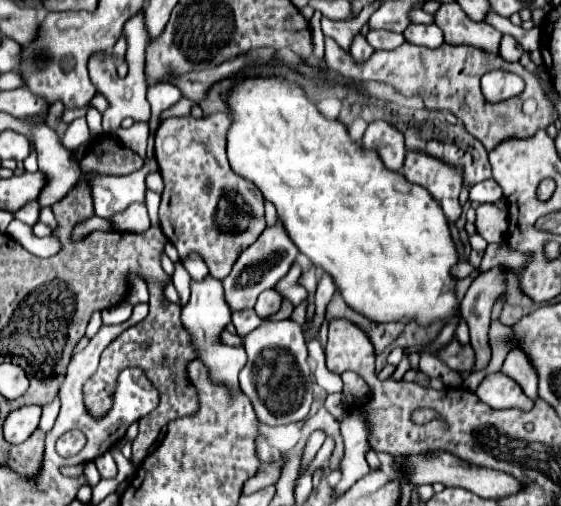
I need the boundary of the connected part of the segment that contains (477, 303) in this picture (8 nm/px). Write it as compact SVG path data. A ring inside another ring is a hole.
M495 266L491 270L479 272L477 278L473 278L463 302L461 302L461 314L467 320L469 334L471 334L471 346L475 348L477 366L475 370L487 366L491 358L489 348L489 324L491 324L491 310L495 300L505 292L507 288L507 274L509 270L505 266Z

